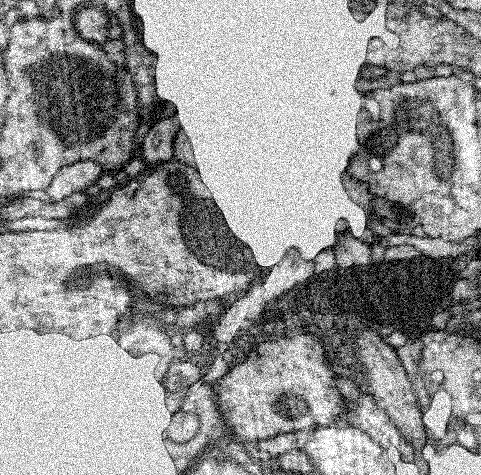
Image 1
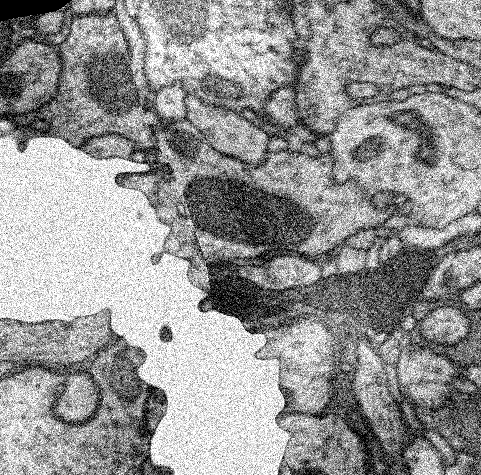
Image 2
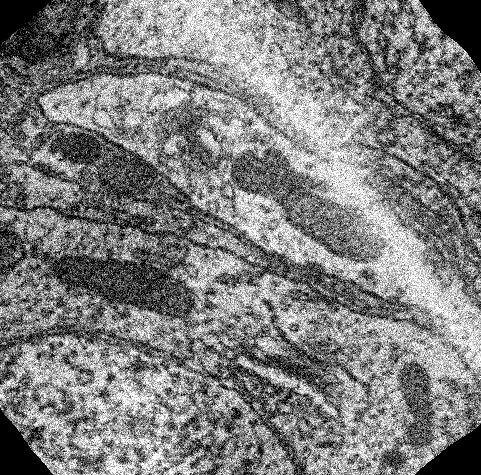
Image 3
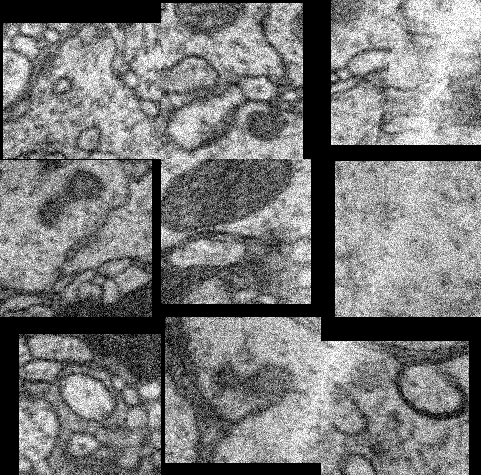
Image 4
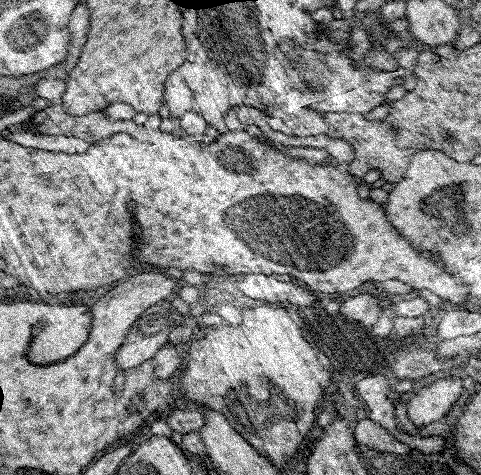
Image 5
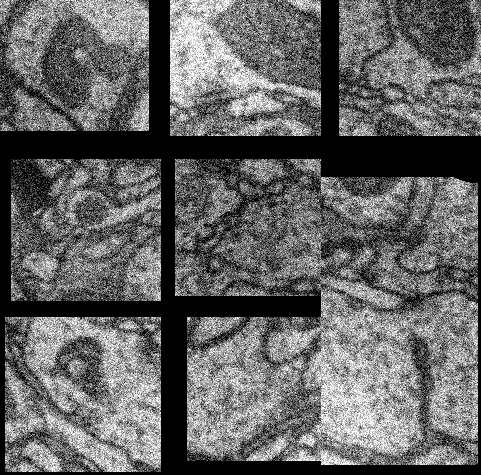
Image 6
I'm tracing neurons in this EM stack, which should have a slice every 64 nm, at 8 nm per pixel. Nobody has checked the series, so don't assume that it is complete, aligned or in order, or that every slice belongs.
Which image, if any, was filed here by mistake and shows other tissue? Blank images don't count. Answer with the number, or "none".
3

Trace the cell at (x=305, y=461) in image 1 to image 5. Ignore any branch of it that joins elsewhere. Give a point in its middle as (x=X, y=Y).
(x=193, y=444)

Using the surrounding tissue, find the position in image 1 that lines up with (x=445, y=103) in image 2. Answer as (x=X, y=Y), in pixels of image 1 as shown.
(x=459, y=95)

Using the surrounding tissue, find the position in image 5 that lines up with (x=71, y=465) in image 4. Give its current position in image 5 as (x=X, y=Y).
(x=449, y=469)

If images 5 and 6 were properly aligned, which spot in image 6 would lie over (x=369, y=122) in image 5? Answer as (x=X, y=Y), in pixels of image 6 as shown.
(x=192, y=257)

